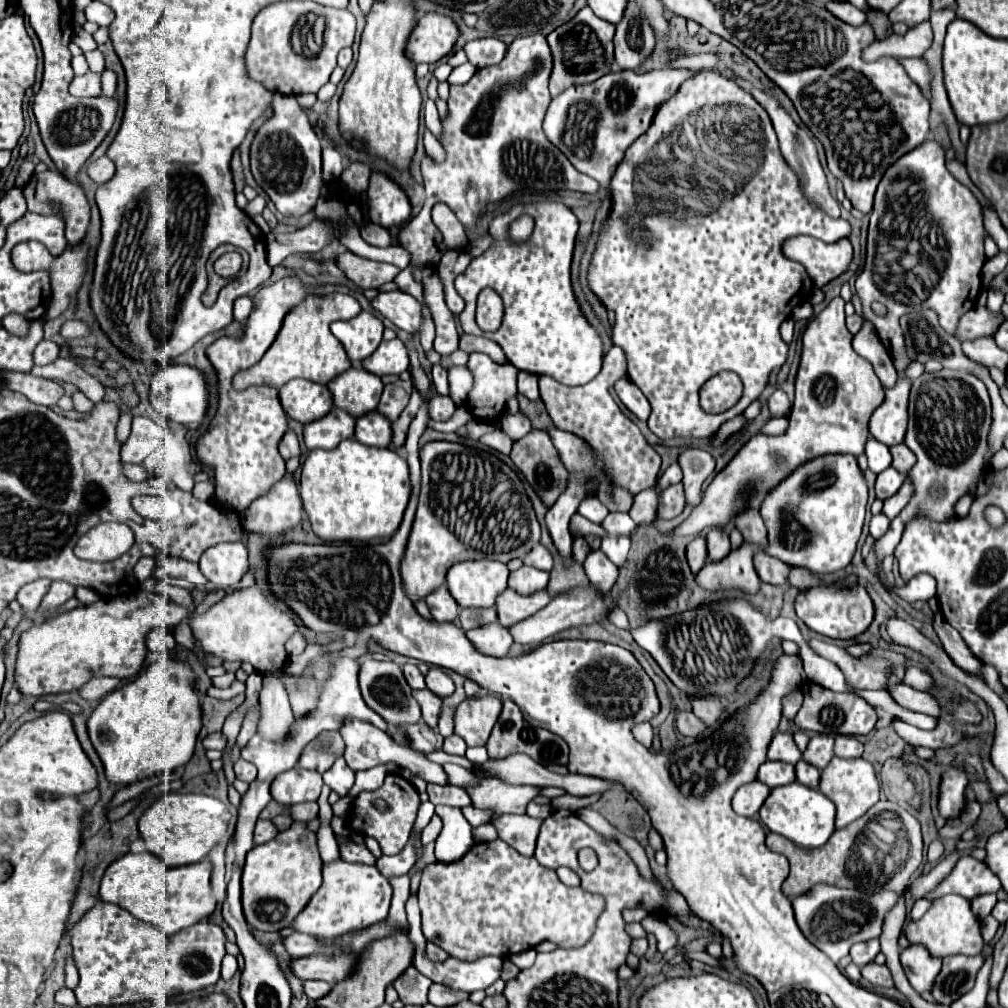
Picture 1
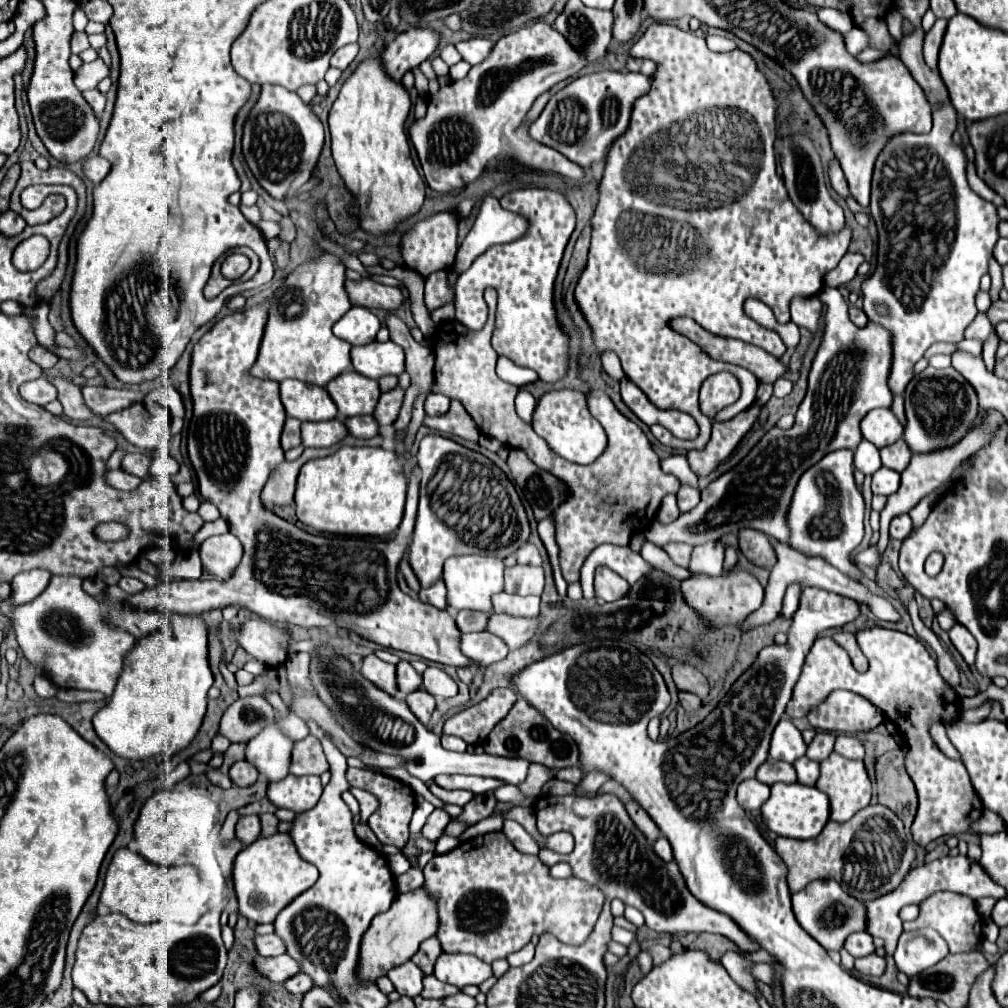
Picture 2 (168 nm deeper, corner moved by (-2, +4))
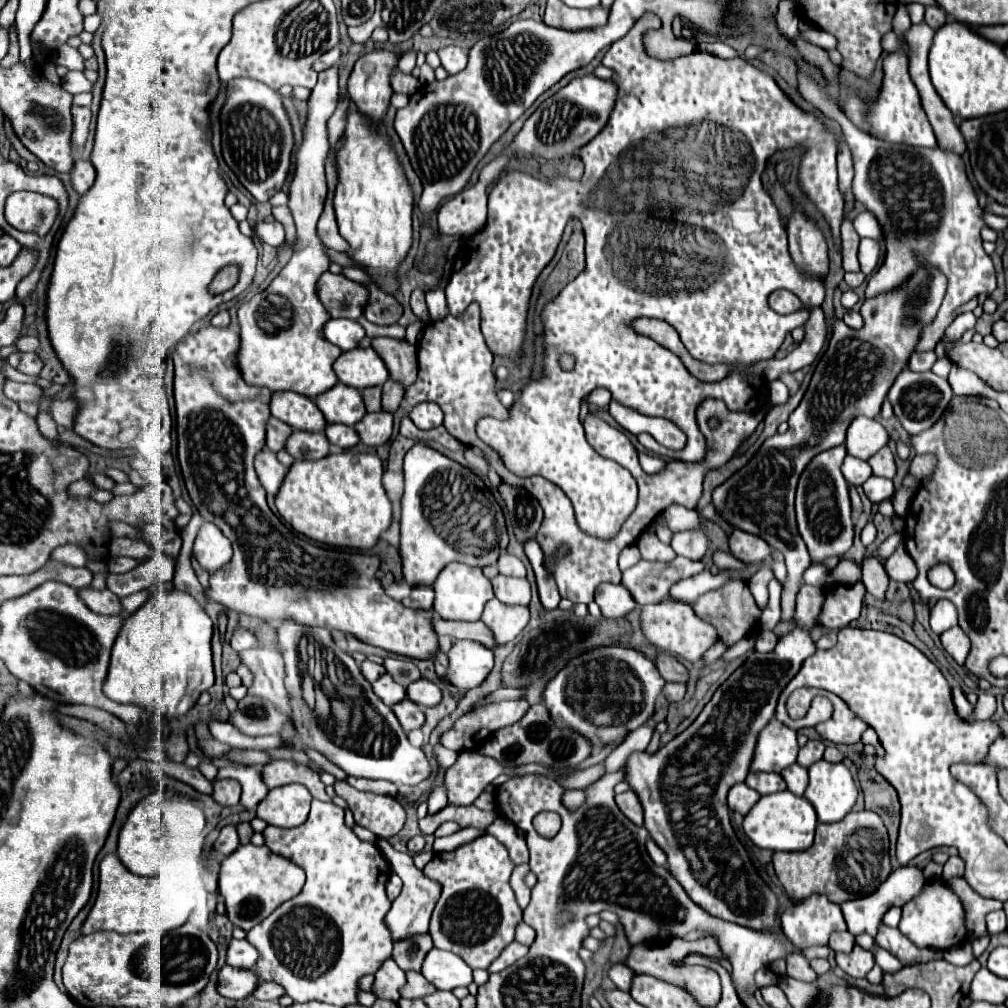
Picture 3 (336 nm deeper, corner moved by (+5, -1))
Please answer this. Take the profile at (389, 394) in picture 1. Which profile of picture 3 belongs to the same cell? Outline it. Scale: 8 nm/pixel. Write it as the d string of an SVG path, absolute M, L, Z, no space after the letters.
M366 413L354 429L360 433L360 441L364 445L384 445L392 435L392 413Z

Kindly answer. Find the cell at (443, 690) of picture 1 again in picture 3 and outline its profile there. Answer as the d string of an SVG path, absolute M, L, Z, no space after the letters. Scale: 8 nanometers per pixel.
M420 677L418 681L410 683L406 687L406 693L408 693L408 699L422 705L422 707L434 707L442 701L442 691L436 683L432 683L430 679L424 679Z

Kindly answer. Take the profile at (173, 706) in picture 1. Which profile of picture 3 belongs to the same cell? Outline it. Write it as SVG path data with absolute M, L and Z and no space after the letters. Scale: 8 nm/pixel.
M166 583L154 585L160 591L156 591L156 595L150 595L150 599L124 621L112 649L112 661L102 689L104 695L116 703L138 705L148 713L162 715L166 719L176 719L180 715L186 715L196 705L200 693L208 691L214 685L210 651L212 621L194 597L180 591L168 593L164 585Z

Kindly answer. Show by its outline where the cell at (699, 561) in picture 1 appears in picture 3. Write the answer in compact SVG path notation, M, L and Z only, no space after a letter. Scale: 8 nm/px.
M650 531L642 533L636 545L646 561L672 561L676 557L674 549L670 549L670 545L664 545L656 537L656 533L650 533Z

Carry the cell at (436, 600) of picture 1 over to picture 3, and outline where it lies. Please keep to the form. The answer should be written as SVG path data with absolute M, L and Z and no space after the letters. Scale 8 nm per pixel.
M416 585L412 587L412 593L402 603L410 609L432 609L434 589L428 585Z

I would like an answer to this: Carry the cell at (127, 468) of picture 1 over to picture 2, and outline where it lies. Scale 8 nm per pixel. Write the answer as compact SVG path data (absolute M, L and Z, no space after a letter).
M117 468L117 470L105 474L105 482L107 482L111 488L117 488L117 490L135 490L135 488L141 484L141 478L131 476L131 474L123 472L121 468Z

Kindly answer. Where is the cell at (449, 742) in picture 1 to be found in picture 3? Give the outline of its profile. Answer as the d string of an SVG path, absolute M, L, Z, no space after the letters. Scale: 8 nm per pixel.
M434 745L434 757L436 757L436 763L440 765L440 767L444 767L444 769L448 769L448 767L452 767L454 763L456 763L456 757L458 757L458 753L456 751L450 751L450 749L446 749L444 745Z

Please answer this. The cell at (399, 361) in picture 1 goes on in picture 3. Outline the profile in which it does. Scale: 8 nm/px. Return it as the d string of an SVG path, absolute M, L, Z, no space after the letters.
M358 347L342 353L334 363L334 371L344 385L356 389L384 385L386 379L390 377L382 357L372 347L368 349Z

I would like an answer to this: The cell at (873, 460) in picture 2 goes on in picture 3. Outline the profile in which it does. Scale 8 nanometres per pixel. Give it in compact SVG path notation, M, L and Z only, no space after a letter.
M846 455L844 463L842 463L842 473L846 477L846 481L850 485L862 485L870 475L872 475L872 469L868 465L868 461L862 461L862 459L856 459L852 455Z

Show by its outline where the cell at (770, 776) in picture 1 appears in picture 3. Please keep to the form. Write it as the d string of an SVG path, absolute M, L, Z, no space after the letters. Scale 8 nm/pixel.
M750 771L748 777L746 777L746 785L756 789L760 795L768 795L768 793L776 793L776 791L786 789L786 783L784 783L782 775L764 773L764 771Z

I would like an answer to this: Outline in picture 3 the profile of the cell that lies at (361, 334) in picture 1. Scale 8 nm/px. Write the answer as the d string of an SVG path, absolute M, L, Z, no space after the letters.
M330 319L328 325L324 327L324 337L330 343L338 345L342 351L356 349L364 335L366 335L364 327L352 319Z

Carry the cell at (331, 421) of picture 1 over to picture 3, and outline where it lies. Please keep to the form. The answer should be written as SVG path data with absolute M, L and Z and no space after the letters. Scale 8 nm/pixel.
M294 431L286 443L286 451L294 459L322 459L328 455L328 439L324 433Z

